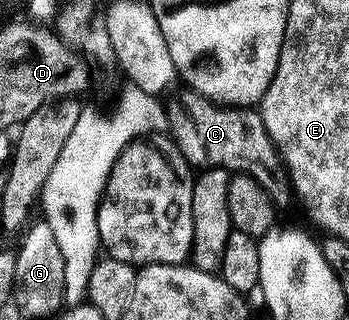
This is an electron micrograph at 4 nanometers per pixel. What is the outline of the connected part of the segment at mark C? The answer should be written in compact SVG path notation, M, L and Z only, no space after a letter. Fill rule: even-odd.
M189 93L186 99L174 101L169 123L173 126L171 135L178 149L194 168L223 167L230 173L250 175L267 189L278 208L284 209L288 205L291 180L281 154L261 120L260 110L218 105L201 95Z

